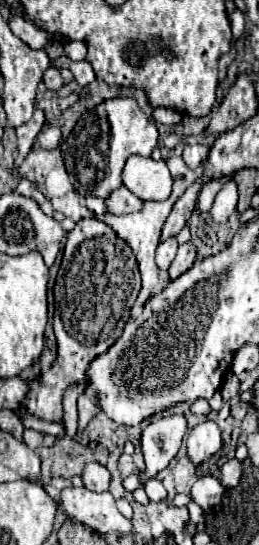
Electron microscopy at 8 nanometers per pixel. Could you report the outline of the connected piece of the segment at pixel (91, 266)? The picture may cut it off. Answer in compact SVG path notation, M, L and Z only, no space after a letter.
M82 218L70 232L68 232L68 242L64 246L64 258L56 276L56 284L54 284L54 300L56 304L56 312L54 312L54 334L58 340L58 358L54 362L54 366L42 374L40 380L30 380L28 386L28 394L26 400L22 402L26 406L26 410L36 416L42 418L46 422L58 422L62 420L62 394L70 384L84 384L86 382L86 368L90 364L90 360L94 360L94 356L104 354L110 344L114 344L114 340L118 340L118 336L122 334L124 324L128 322L130 316L130 308L128 308L128 296L134 290L134 274L138 270L136 258L132 248L104 222L96 220L96 218Z

